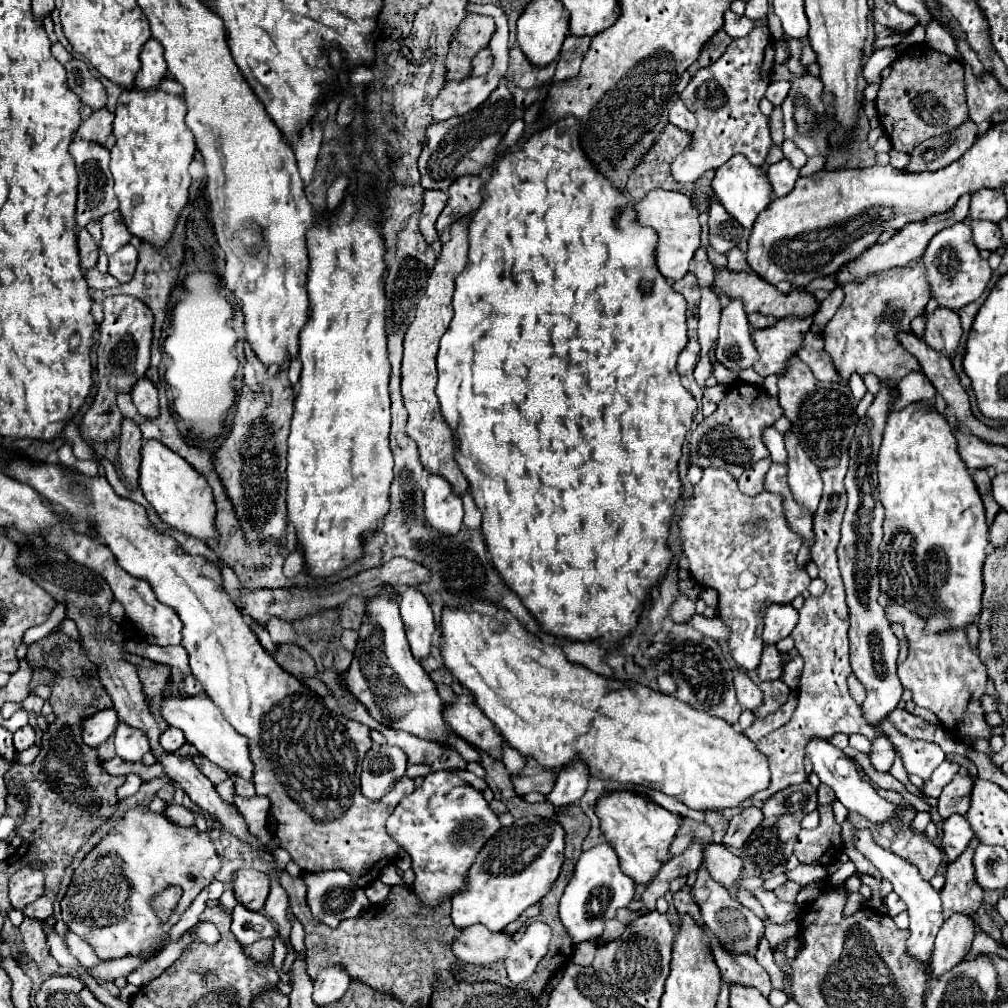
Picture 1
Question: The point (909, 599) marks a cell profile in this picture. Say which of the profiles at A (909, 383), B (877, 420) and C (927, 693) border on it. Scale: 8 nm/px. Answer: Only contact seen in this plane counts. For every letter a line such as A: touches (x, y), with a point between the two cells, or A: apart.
A: touches (909, 405)
B: touches (880, 504)
C: touches (924, 620)

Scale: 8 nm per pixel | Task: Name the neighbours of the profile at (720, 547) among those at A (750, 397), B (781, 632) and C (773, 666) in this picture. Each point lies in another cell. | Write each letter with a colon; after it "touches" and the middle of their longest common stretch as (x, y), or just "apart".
A: touches (722, 469)
B: touches (764, 615)
C: touches (760, 656)

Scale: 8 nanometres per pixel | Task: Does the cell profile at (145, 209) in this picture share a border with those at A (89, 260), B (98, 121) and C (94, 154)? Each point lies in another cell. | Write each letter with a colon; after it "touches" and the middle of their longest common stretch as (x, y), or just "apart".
A: apart
B: touches (112, 123)
C: touches (113, 181)

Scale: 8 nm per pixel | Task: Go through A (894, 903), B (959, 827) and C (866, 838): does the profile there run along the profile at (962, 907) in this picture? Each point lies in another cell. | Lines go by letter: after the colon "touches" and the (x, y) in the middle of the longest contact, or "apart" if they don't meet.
A: apart
B: touches (963, 852)
C: touches (941, 905)

